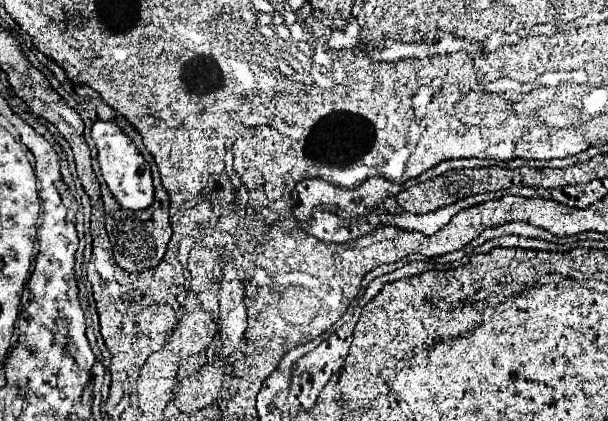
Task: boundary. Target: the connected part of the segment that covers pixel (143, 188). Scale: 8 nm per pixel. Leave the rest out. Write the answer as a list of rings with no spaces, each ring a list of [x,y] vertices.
[[[102,120],[94,122],[94,126],[92,126],[92,138],[94,138],[96,148],[98,148],[98,162],[100,162],[102,176],[106,180],[110,192],[118,200],[118,204],[122,208],[128,208],[128,210],[148,208],[154,202],[152,174],[150,174],[148,162],[138,152],[138,148],[134,146],[134,142],[120,130],[118,124],[114,124],[114,122],[102,122]]]

